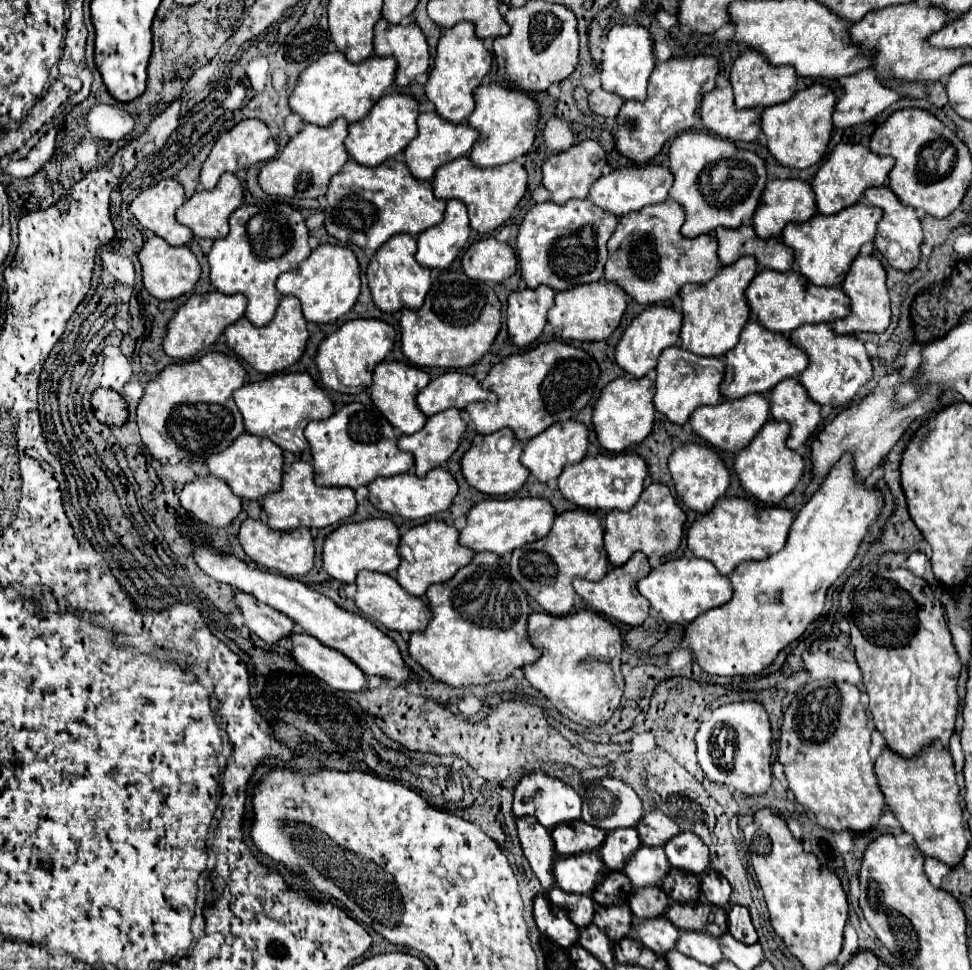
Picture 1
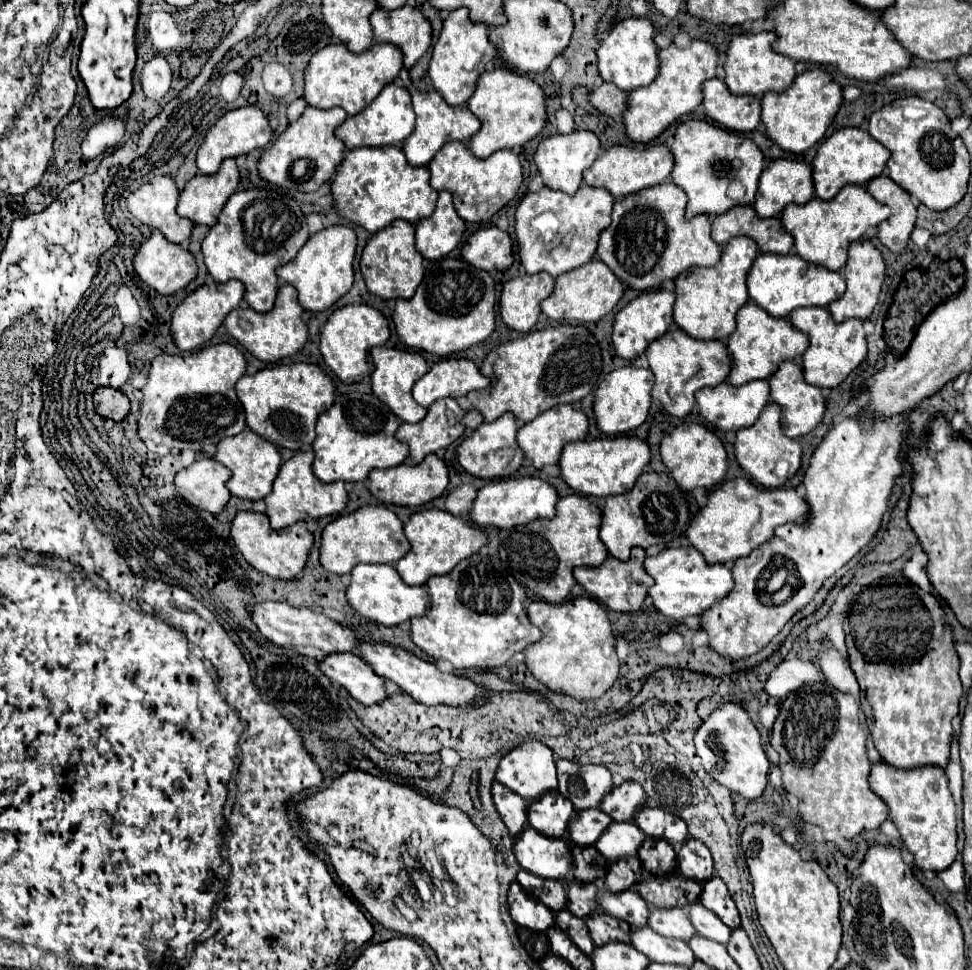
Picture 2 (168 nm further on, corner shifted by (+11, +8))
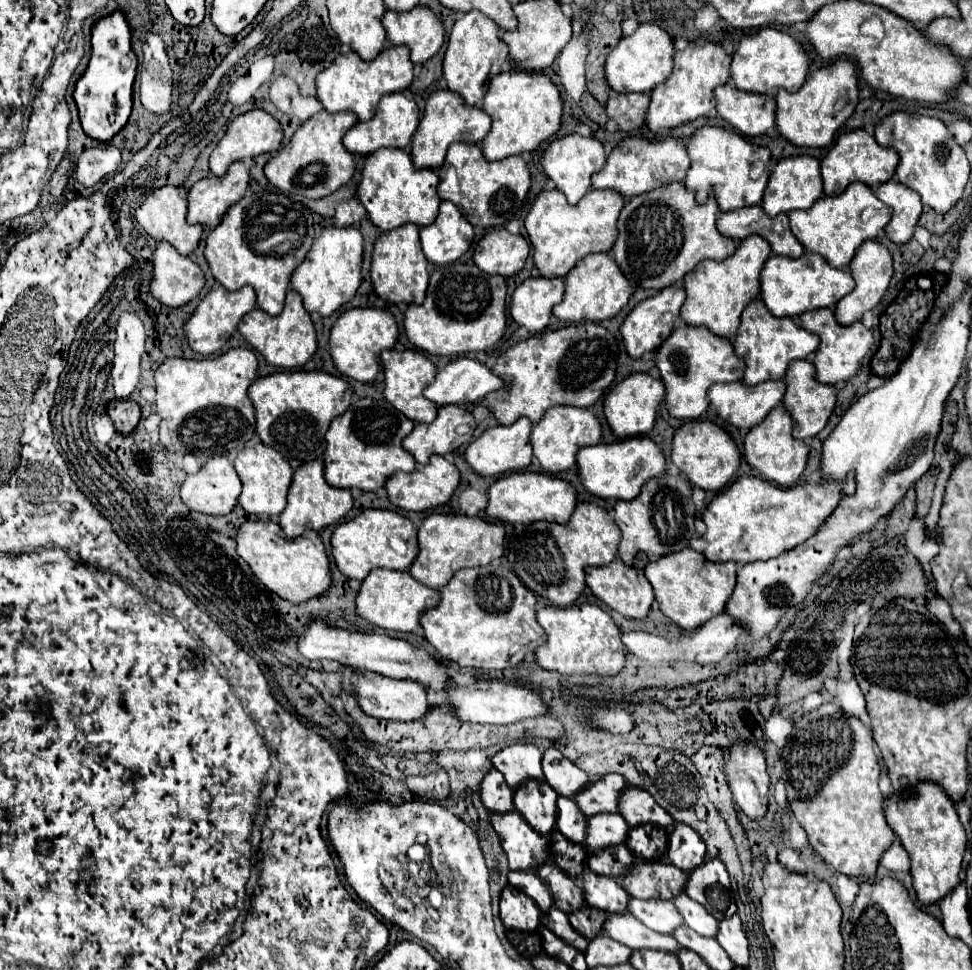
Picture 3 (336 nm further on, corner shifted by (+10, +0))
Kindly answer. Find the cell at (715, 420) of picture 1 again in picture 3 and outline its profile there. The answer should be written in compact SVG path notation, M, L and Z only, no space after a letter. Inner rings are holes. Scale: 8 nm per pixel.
M762 382L762 386L714 384L708 390L708 402L716 414L738 430L758 426L768 412L782 402L784 382Z

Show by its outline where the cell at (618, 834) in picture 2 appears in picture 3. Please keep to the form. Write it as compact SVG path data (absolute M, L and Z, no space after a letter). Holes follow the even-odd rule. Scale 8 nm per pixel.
M598 814L588 818L588 838L586 846L590 852L612 848L624 844L630 828L620 814Z

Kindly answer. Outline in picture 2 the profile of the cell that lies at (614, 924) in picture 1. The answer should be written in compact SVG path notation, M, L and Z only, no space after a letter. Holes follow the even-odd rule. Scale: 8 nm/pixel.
M571 880L567 884L567 894L569 894L569 906L567 910L577 916L577 918L585 918L589 916L593 910L597 910L597 886L595 884L585 884L585 882L575 882Z

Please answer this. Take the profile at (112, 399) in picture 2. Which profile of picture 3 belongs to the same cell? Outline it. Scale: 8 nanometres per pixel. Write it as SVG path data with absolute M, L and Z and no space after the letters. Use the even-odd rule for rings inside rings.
M112 400L108 402L108 416L112 418L120 434L130 434L140 420L140 406L132 400Z

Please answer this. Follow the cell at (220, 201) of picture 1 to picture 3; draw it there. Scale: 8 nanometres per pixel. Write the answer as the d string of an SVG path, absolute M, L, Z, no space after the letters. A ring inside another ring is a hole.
M244 162L230 164L224 176L206 176L198 180L188 192L188 214L190 224L202 224L216 228L222 222L224 212L236 204L250 182L250 174Z

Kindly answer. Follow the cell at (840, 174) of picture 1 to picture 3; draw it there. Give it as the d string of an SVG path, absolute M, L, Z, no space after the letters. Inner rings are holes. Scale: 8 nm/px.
M866 130L844 132L838 136L832 150L820 162L824 196L842 194L848 188L848 184L852 184L852 182L862 182L866 186L878 186L882 182L888 182L894 176L896 166L898 166L898 154L890 148L878 146L874 136L870 136Z

